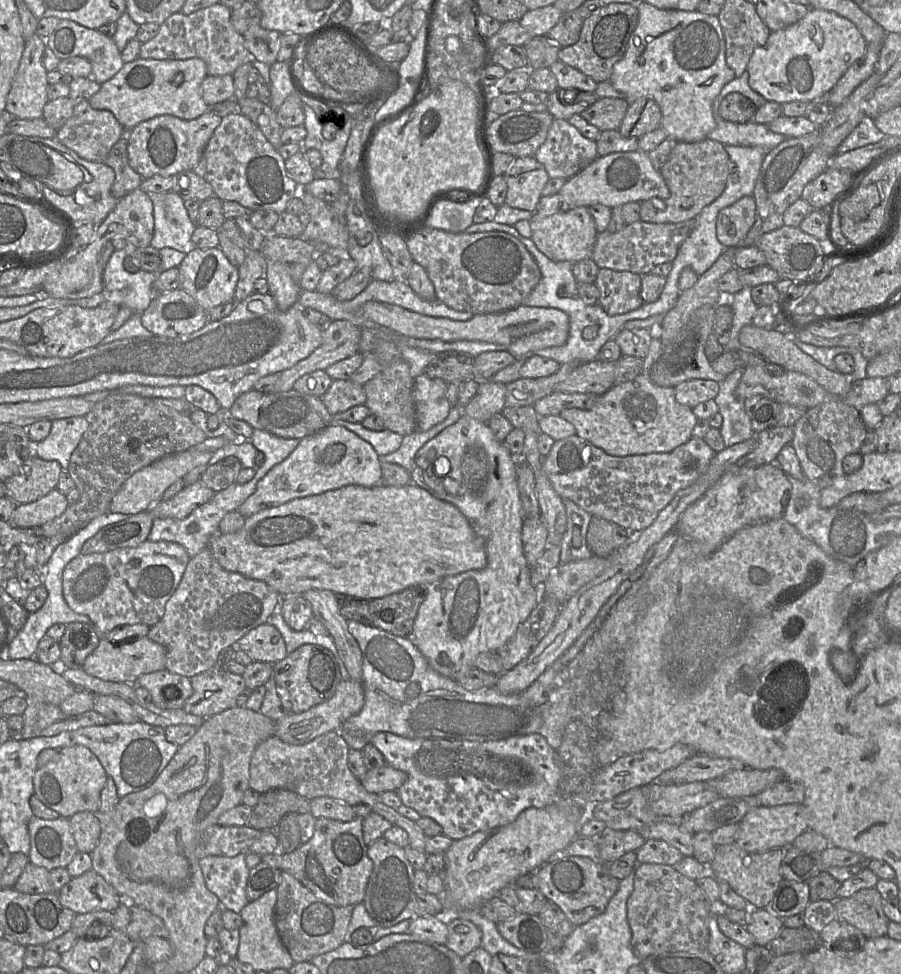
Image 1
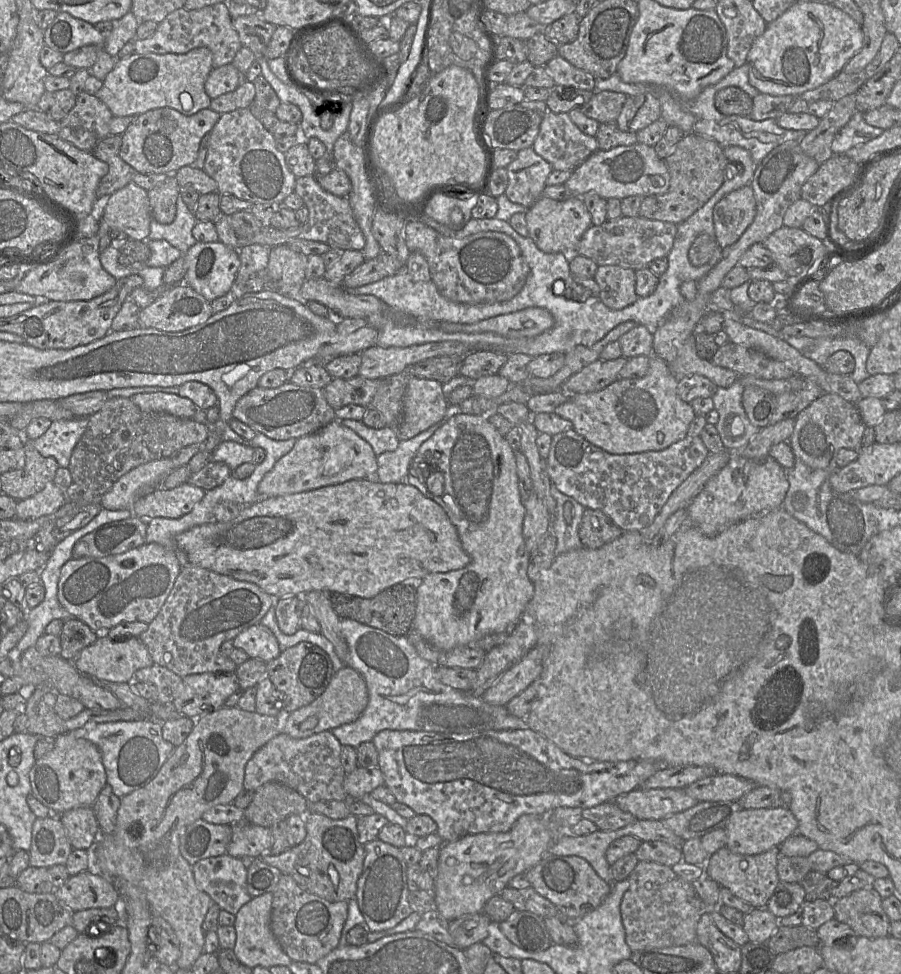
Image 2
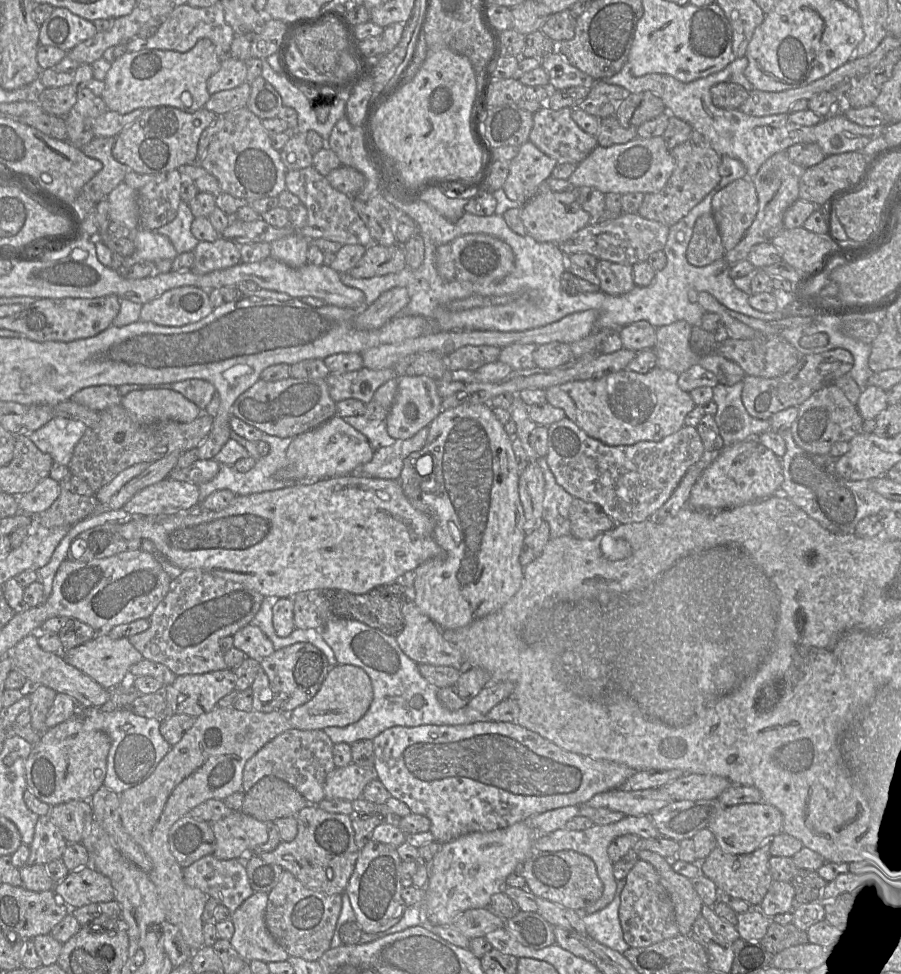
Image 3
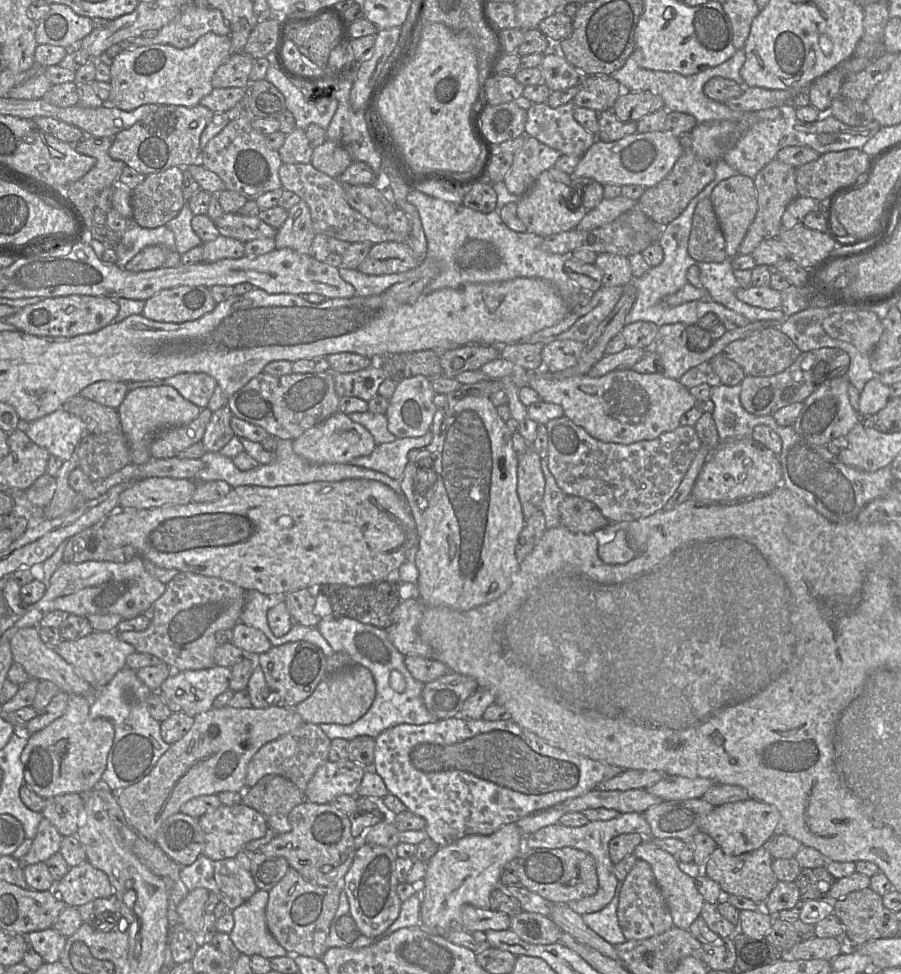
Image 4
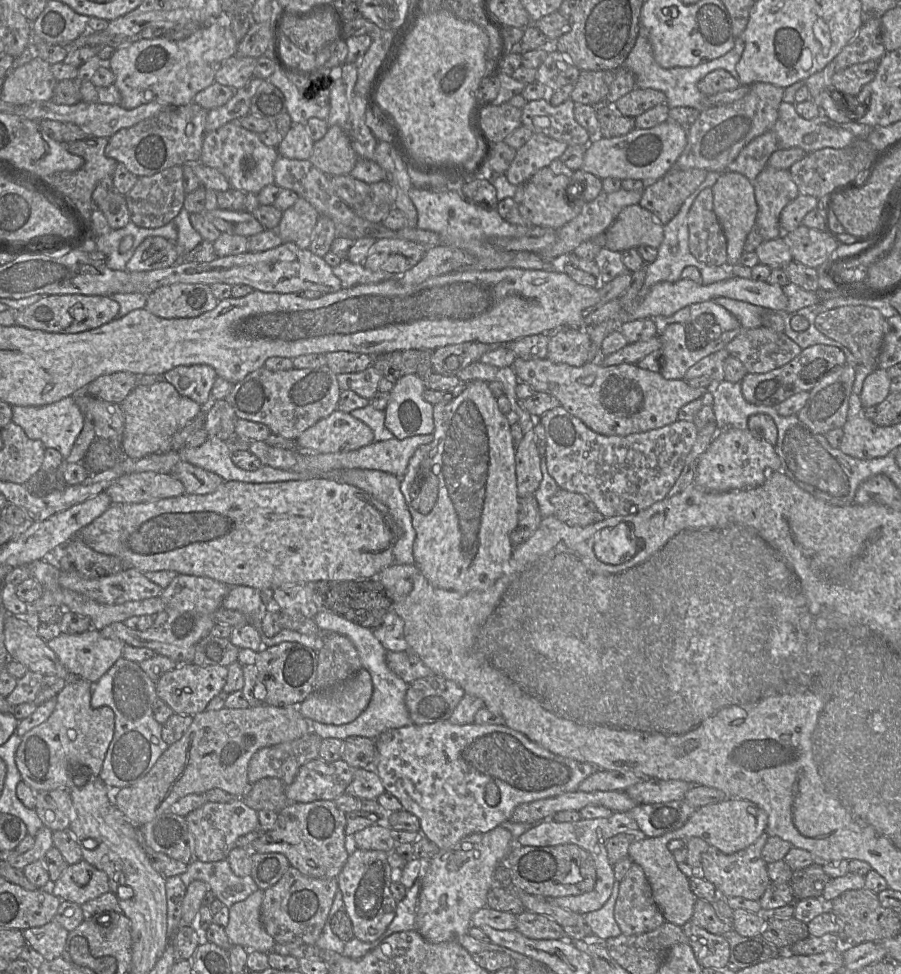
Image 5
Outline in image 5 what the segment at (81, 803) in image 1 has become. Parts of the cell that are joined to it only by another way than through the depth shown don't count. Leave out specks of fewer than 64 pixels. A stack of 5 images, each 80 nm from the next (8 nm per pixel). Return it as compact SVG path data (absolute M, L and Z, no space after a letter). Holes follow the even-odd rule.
M72 676L57 694L56 706L50 717L21 737L15 762L21 779L34 791L71 788L68 774L70 763L80 763L99 777L107 750L114 736L114 713L107 707L92 708L93 684Z

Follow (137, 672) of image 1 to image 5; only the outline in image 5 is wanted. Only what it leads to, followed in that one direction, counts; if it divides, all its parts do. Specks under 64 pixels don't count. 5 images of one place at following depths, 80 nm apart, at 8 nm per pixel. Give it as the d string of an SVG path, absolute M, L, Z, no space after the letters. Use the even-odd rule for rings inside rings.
M94 628L77 634L61 633L46 642L72 676L85 679L91 684L95 684L122 657L126 645L121 640L104 637Z

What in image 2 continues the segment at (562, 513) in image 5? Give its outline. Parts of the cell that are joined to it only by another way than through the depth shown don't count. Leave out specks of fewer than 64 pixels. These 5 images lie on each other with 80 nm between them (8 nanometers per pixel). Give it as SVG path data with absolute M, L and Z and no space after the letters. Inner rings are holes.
M586 508L579 526L579 538L584 547L598 549L620 537L625 531L601 510Z

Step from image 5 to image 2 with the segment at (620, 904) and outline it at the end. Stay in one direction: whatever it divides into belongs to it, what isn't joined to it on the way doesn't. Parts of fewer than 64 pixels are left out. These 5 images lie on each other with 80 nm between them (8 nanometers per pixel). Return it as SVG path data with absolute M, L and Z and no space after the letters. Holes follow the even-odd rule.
M639 861L627 879L629 888L623 895L620 911L626 943L632 952L697 942L698 921L702 914L709 909L705 909L704 903L690 882L674 873L671 867L650 861Z

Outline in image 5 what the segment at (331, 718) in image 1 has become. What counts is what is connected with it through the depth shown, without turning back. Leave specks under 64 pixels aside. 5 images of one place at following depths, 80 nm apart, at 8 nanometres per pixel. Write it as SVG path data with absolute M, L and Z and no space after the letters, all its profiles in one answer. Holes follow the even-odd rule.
M362 668L339 686L313 691L296 707L308 721L342 725L352 722L366 709L372 693L371 675Z

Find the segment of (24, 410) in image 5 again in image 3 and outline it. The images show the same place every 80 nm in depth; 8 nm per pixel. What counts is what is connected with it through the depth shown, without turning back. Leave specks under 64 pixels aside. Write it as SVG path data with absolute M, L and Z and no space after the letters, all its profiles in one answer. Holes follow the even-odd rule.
M54 416L41 428L27 434L36 447L48 453L54 462L68 466L86 429L81 421Z

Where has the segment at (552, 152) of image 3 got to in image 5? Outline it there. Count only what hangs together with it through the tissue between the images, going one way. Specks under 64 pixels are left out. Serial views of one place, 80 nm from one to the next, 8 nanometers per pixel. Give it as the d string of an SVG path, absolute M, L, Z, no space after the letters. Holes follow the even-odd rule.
M545 98L528 101L522 108L521 122L533 134L544 134L569 145L586 145L590 135L574 118L571 98L552 106Z

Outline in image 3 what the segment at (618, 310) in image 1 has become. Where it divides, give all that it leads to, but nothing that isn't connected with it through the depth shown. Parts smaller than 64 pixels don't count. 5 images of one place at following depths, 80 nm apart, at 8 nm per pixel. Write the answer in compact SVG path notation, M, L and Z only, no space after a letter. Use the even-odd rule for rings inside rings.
M598 260L594 273L600 280L600 290L609 295L625 294L635 286L632 265Z

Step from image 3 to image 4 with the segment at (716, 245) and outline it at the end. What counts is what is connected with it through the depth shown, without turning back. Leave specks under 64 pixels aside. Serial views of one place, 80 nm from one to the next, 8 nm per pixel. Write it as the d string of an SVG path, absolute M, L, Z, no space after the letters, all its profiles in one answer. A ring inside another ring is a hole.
M710 198L701 200L695 207L687 251L699 262L720 263L728 259L725 239Z

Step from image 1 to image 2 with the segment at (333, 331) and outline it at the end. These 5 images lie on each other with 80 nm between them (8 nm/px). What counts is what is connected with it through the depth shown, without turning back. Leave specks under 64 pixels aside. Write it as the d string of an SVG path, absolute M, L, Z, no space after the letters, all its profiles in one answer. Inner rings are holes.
M363 318L337 319L336 333L323 345L317 354L303 364L325 366L334 358L351 354L361 354L365 349L375 345L378 331Z

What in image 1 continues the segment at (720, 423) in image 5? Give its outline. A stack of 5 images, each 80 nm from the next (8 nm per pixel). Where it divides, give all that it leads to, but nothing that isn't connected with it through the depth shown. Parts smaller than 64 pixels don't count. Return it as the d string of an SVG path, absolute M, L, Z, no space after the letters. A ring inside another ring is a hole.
M737 368L728 374L719 383L719 392L714 399L718 412L722 416L719 431L725 448L749 440L756 435L745 412L743 401L740 401L735 394L744 369Z

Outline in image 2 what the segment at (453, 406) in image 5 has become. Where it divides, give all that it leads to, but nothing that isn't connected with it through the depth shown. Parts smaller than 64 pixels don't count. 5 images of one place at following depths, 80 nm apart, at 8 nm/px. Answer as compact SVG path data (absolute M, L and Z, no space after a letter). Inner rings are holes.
M460 411L452 412L445 423L439 427L433 435L427 439L418 449L409 467L409 474L406 482L417 488L427 498L439 504L448 515L450 521L455 526L462 547L470 557L470 562L462 569L445 573L432 573L417 582L417 603L415 617L413 620L413 630L417 632L425 641L433 647L448 651L458 646L469 646L471 643L491 633L507 632L513 628L524 614L529 601L534 595L534 585L528 577L528 567L530 553L528 552L523 537L523 523L525 517L525 507L522 504L519 479L517 474L516 455L507 439L489 421L489 415L473 415Z

